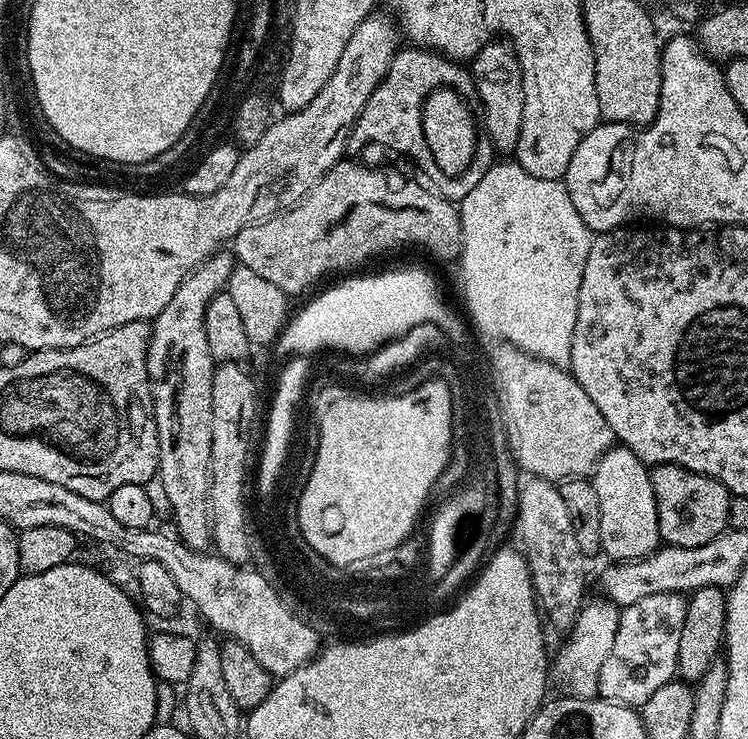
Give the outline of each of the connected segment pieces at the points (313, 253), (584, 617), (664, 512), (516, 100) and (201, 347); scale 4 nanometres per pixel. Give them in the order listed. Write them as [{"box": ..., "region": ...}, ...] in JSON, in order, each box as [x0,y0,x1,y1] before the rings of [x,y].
[{"box":[230,163,461,298],"region":[[[348,163],[334,165],[293,208],[260,224],[247,224],[230,244],[239,267],[255,270],[266,278],[266,282],[274,282],[278,290],[296,298],[327,276],[355,273],[363,269],[360,267],[367,260],[384,256],[407,244],[421,244],[440,260],[455,261],[461,255],[460,210],[453,201],[435,191],[427,192],[422,185],[407,180],[392,168],[367,168],[364,164]]]},{"box":[550,598,620,700],"region":[[[599,598],[593,602],[585,603],[581,608],[576,625],[572,627],[568,640],[560,648],[560,653],[555,653],[550,664],[550,680],[556,684],[565,696],[594,700],[600,695],[598,676],[602,674],[602,666],[614,647],[614,634],[618,634],[620,621],[620,608],[607,598]]]},{"box":[651,464,732,547],"region":[[[657,464],[651,469],[654,498],[658,506],[658,526],[660,538],[665,545],[674,547],[702,546],[711,539],[717,538],[728,528],[728,507],[732,501],[728,487],[706,474],[686,470],[677,464]]]},{"box":[470,39,524,153],"region":[[[494,39],[482,46],[482,50],[478,50],[478,54],[472,57],[470,71],[478,90],[478,101],[481,105],[484,104],[483,131],[490,138],[497,153],[515,153],[517,146],[522,142],[524,130],[524,91],[516,52],[512,45],[503,39]]]},{"box":[146,250,234,550],"region":[[[217,250],[213,256],[203,260],[191,276],[186,277],[174,298],[151,321],[152,333],[148,339],[146,370],[152,387],[152,413],[158,430],[160,447],[160,467],[158,481],[168,504],[172,507],[172,520],[176,523],[178,533],[187,548],[204,550],[212,544],[212,517],[208,506],[210,494],[210,450],[212,449],[212,373],[214,361],[210,354],[210,342],[206,342],[206,306],[210,298],[225,291],[228,279],[234,267],[234,256],[231,251]]]}]

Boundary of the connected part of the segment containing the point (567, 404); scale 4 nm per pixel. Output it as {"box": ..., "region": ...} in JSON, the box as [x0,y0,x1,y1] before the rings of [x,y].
{"box":[495,342,614,482],"region":[[[505,342],[496,344],[495,369],[509,422],[508,447],[519,471],[553,482],[595,472],[604,452],[613,447],[614,437],[602,410],[590,402],[590,394],[578,386],[571,371]]]}

